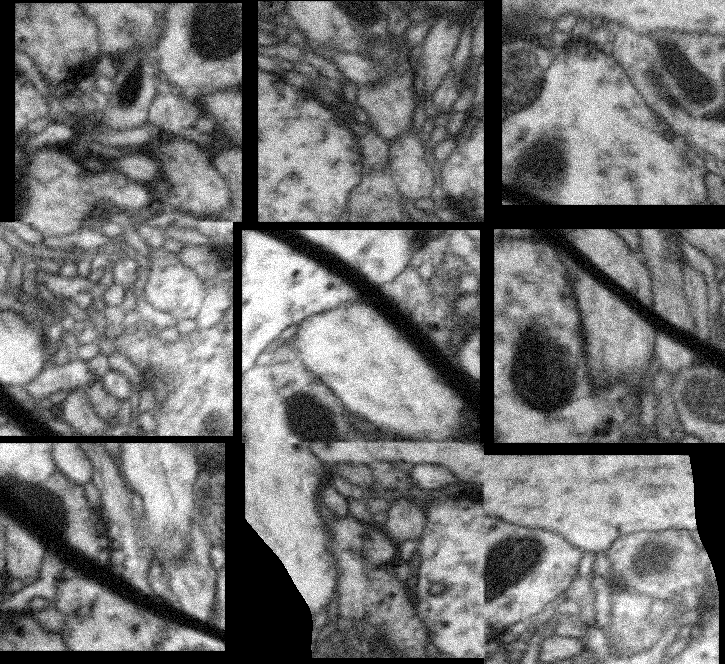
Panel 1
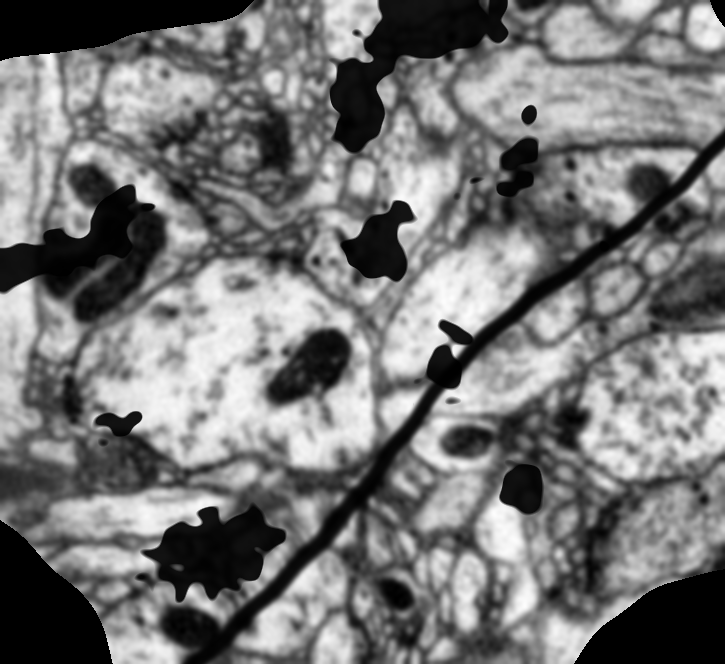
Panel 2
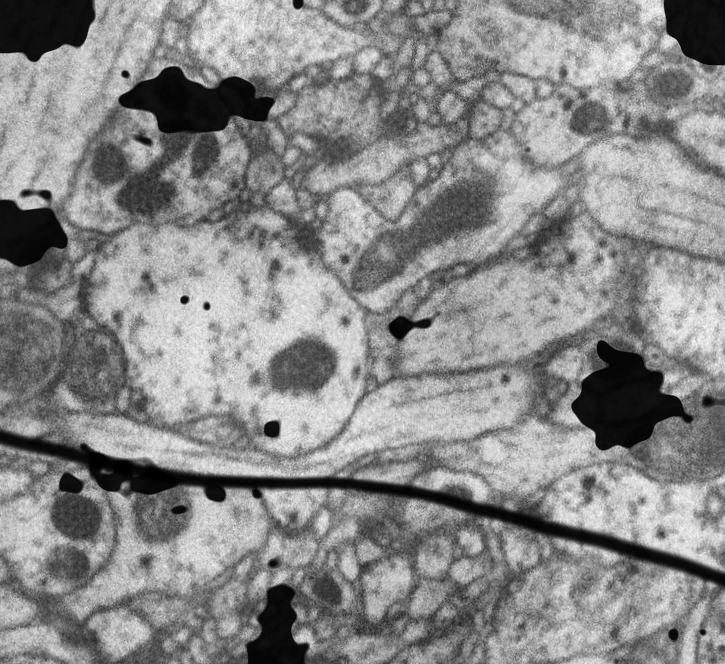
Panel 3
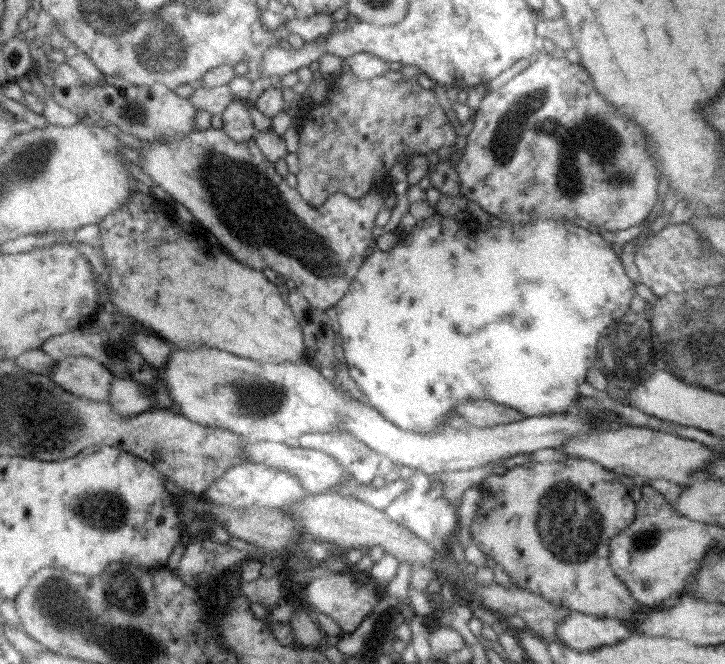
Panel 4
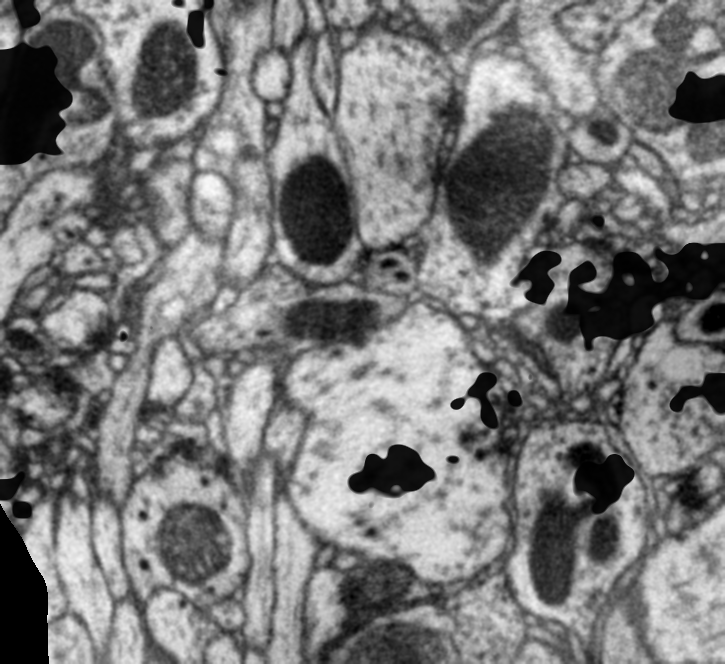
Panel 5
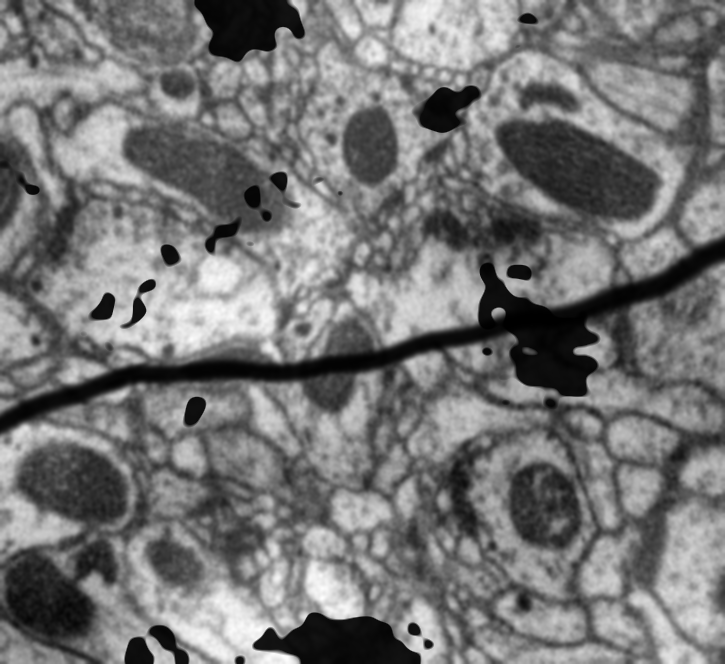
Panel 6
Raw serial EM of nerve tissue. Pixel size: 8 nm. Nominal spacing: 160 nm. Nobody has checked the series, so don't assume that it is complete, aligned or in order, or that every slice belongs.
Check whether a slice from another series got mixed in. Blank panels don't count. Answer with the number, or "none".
none

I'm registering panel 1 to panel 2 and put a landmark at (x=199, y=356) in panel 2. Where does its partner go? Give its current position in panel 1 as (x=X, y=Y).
(x=595, y=165)

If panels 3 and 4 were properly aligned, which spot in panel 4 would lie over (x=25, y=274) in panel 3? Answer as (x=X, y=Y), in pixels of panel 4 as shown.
(x=698, y=268)

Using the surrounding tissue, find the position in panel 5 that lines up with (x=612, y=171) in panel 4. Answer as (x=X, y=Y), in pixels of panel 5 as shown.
(x=559, y=573)

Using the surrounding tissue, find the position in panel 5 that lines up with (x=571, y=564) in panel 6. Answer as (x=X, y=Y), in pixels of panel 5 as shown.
(x=158, y=559)

